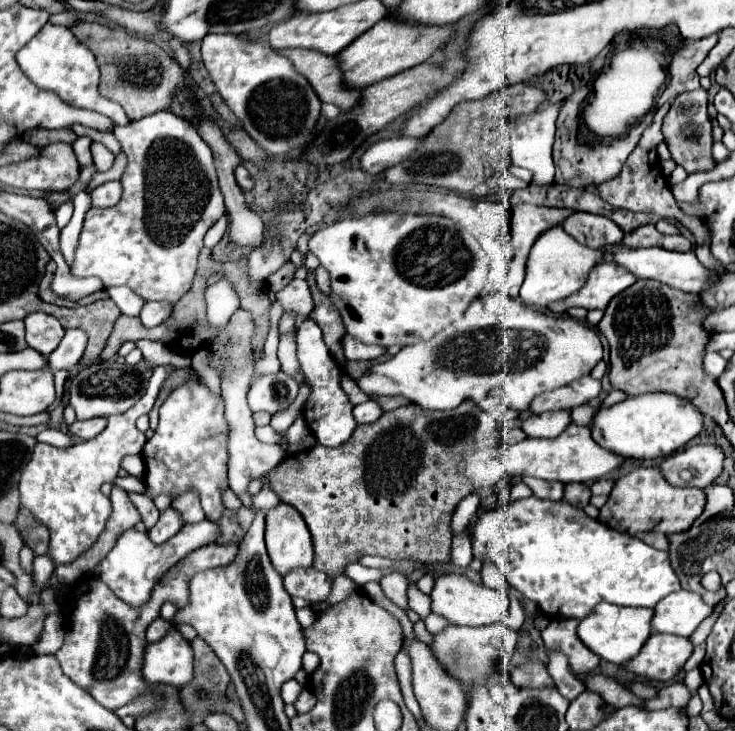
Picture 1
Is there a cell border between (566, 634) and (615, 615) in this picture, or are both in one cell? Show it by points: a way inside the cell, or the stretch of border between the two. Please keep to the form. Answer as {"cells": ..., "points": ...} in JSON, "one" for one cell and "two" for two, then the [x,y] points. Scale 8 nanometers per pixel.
{"cells":"two","points":[[579,621],[576,630],[578,638],[586,648],[589,648],[601,659]]}

